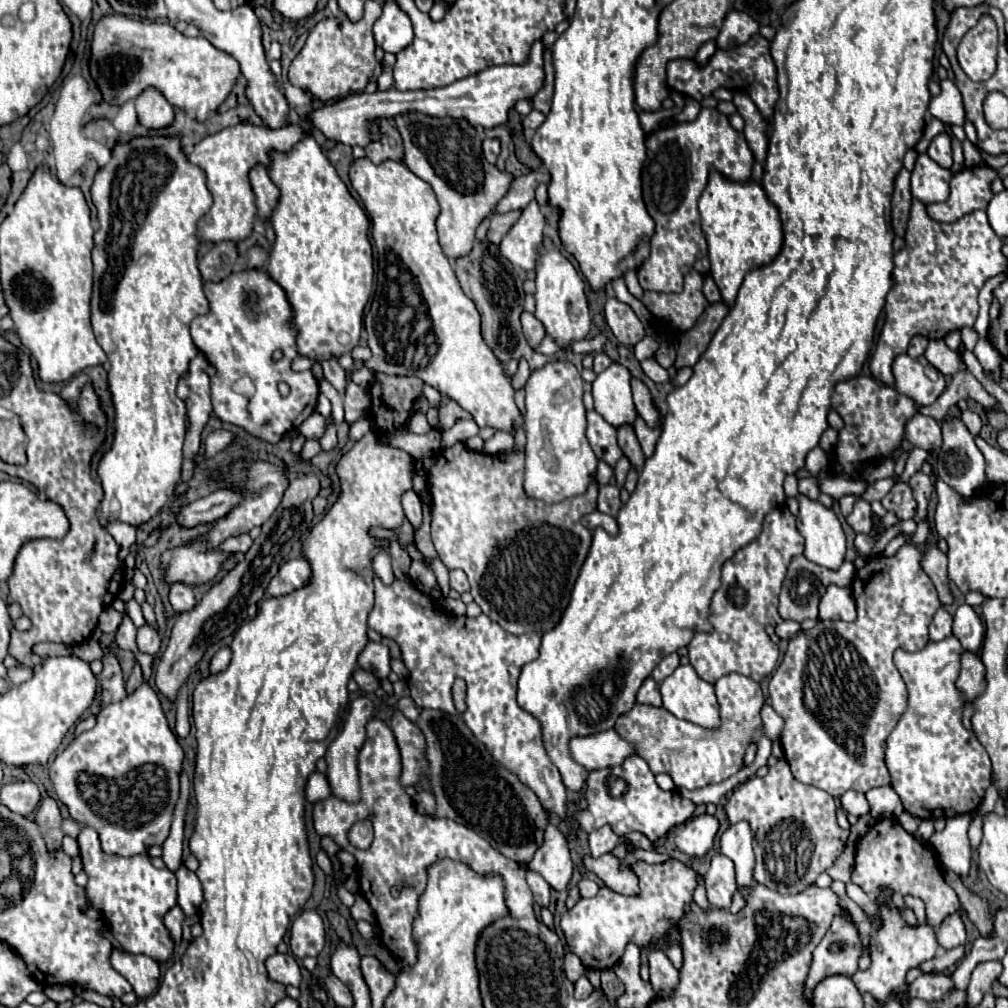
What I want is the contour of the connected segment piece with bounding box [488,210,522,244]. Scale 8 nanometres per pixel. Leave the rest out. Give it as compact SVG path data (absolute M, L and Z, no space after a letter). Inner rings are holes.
M510 210L506 214L498 214L494 212L490 218L490 230L488 230L488 240L492 244L500 244L500 240L504 238L504 234L512 228L512 224L520 218L520 210Z

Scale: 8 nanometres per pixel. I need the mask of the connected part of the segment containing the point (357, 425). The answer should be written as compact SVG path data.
M360 418L356 420L354 424L350 424L350 430L348 430L348 438L350 440L360 440L370 428L370 420L368 418Z

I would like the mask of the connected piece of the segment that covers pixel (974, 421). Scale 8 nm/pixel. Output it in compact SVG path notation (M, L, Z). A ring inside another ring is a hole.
M966 409L961 412L961 420L973 435L979 434L982 428L982 420L977 413Z

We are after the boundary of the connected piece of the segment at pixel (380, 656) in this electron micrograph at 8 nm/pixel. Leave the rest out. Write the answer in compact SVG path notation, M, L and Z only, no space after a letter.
M370 642L358 656L358 664L360 668L376 672L378 678L386 678L390 674L390 648L380 642Z

